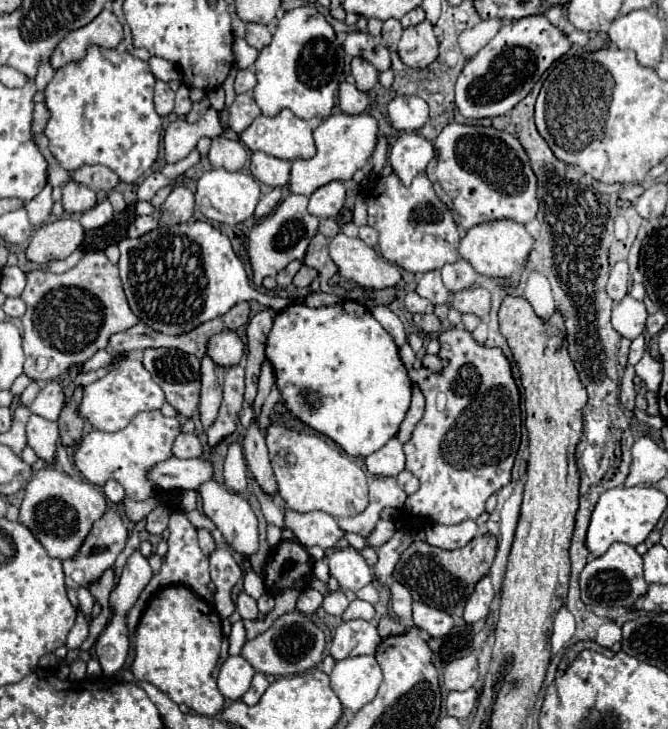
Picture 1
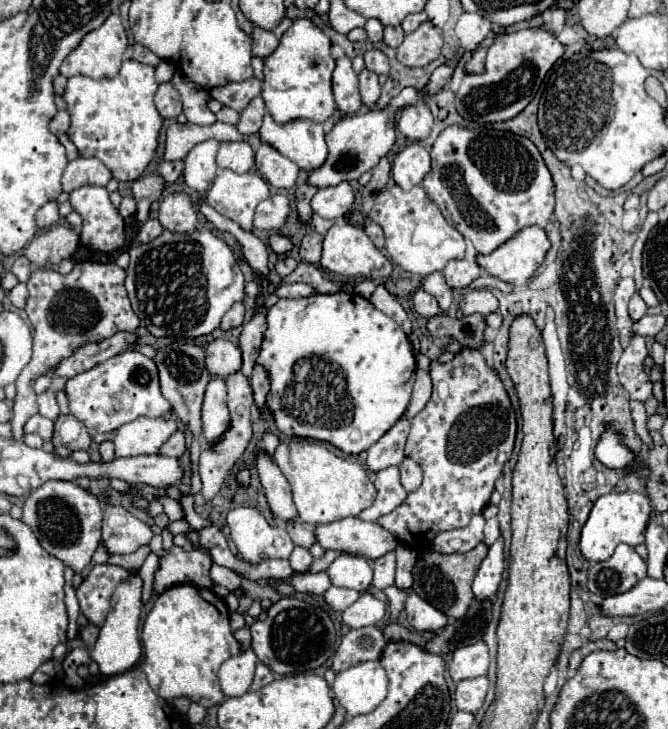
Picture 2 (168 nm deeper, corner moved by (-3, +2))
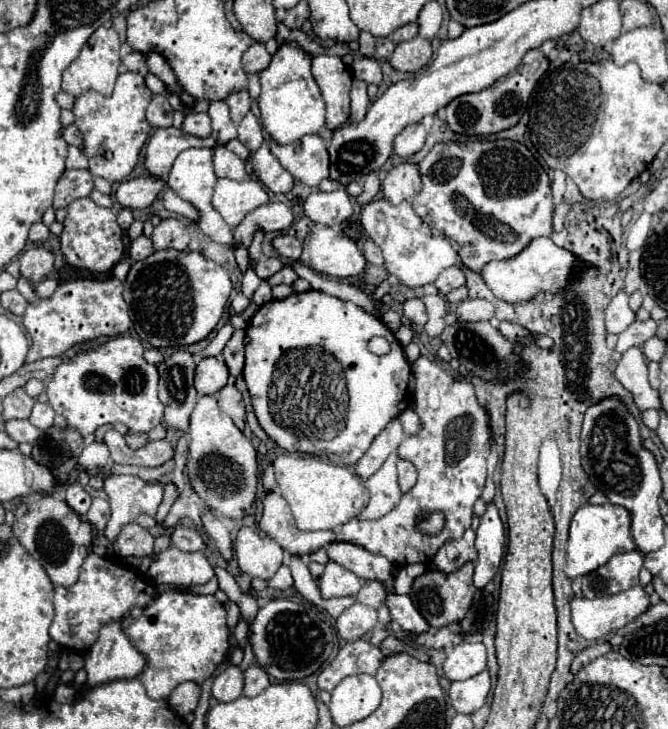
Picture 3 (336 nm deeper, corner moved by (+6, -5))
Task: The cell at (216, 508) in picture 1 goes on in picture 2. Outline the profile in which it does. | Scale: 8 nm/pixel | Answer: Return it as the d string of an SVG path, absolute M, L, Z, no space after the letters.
M236 507L226 515L230 537L238 547L238 553L248 563L260 563L264 559L288 559L294 545L282 525L270 527L262 513L254 507Z

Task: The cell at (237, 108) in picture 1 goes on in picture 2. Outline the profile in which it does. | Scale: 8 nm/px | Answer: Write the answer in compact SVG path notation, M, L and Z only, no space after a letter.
M256 97L240 113L240 119L236 123L236 129L242 135L254 135L254 133L258 133L258 129L262 125L262 115L264 115L264 101L262 101L262 97Z

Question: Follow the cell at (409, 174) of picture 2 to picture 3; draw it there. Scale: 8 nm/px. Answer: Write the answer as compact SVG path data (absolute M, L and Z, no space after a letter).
M399 164L385 176L381 188L383 188L383 196L391 204L399 204L403 200L413 198L421 190L421 178L419 178L417 166Z

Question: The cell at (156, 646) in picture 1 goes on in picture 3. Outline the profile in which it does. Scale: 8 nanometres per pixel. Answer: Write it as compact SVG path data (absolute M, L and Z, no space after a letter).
M167 590L151 606L147 606L143 614L131 624L127 636L131 644L145 656L145 668L139 674L139 680L145 684L147 694L155 700L165 700L171 694L171 690L185 680L195 680L201 684L207 676L215 672L217 664L221 664L229 652L229 626L223 604L215 596L179 590Z

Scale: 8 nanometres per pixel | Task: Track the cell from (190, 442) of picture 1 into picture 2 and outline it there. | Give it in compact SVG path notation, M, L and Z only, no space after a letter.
M176 431L160 449L162 455L168 455L168 457L182 457L186 453L186 443L184 443L184 433L182 431Z

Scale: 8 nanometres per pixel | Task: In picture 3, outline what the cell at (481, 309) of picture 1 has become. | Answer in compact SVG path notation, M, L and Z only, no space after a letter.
M463 300L457 304L457 320L463 322L479 322L479 320L491 320L495 316L495 306L487 300Z

